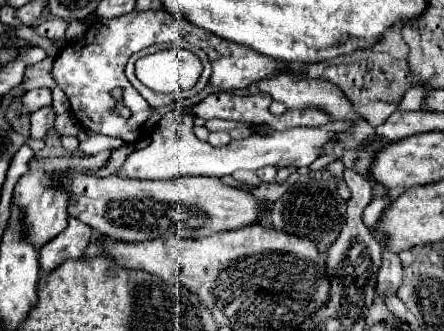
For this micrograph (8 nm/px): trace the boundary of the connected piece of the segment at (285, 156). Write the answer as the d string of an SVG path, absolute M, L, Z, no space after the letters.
M175 109L163 115L159 127L151 135L151 143L145 149L131 153L117 175L133 179L173 179L181 175L223 177L231 175L237 169L257 171L267 165L303 167L321 157L327 143L333 143L335 151L339 151L339 129L343 129L343 125L335 125L335 121L329 121L327 125L319 127L295 127L273 131L271 135L251 135L239 141L231 141L225 147L211 147L207 141L201 141L193 135L193 120L194 115L183 109Z

